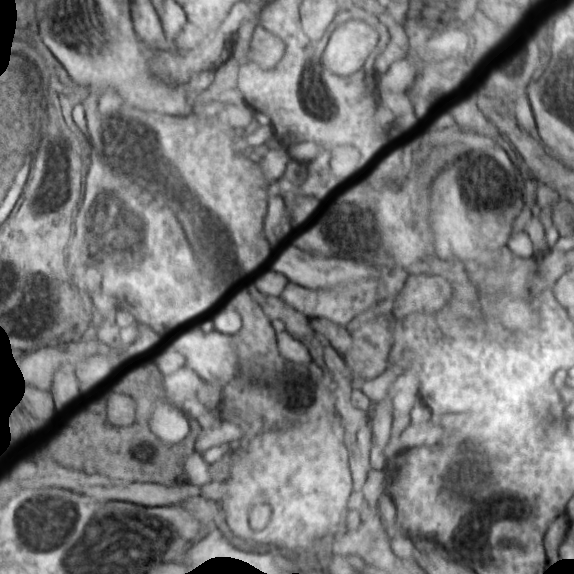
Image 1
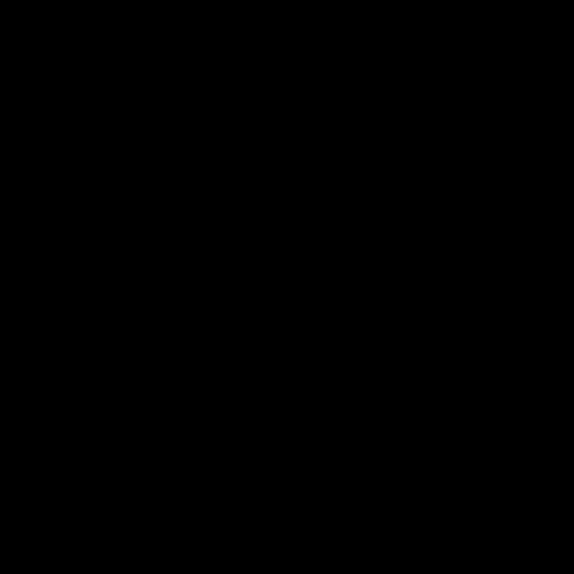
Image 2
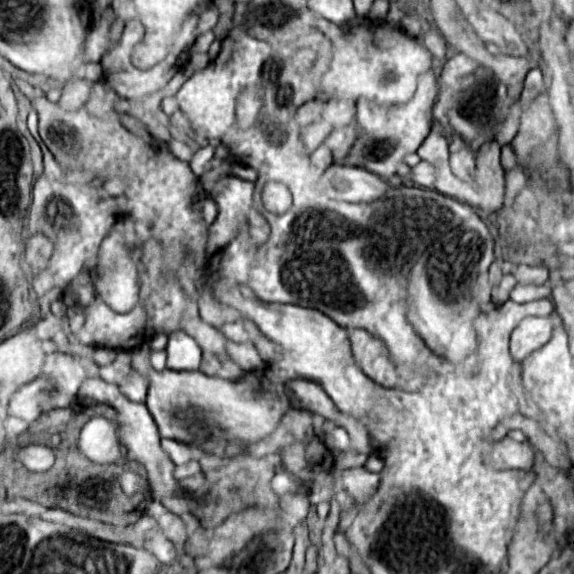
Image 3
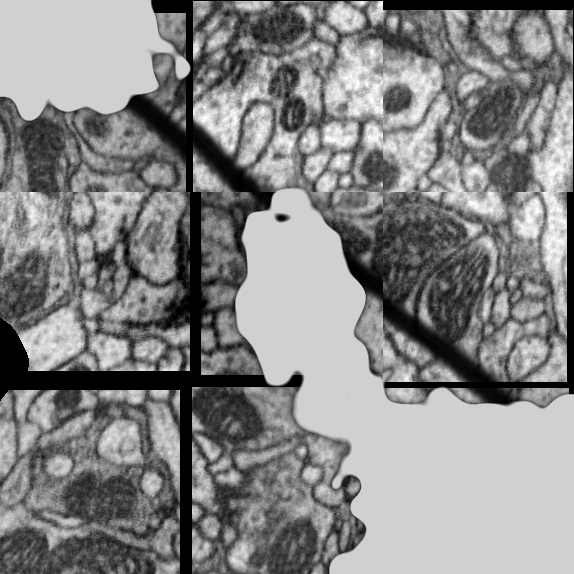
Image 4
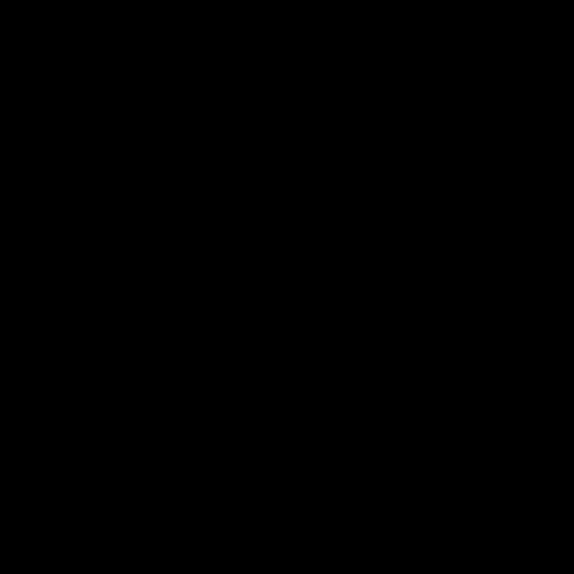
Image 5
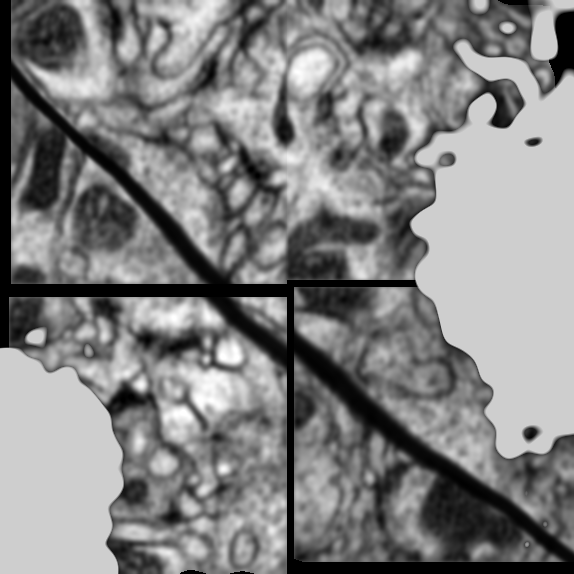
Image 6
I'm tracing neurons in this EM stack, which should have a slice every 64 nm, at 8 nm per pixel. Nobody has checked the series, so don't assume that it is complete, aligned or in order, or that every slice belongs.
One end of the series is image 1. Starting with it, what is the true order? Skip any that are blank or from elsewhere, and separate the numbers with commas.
1, 6, 3, 4

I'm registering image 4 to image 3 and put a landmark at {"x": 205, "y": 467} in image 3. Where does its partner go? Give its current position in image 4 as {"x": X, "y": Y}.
{"x": 237, "y": 459}

